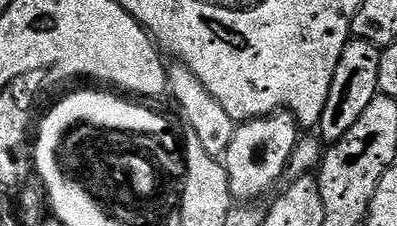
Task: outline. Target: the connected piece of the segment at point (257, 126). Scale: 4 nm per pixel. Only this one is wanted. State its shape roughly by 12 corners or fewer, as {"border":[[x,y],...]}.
{"border":[[285,109],[239,122],[226,154],[231,200],[285,176],[299,138]]}

